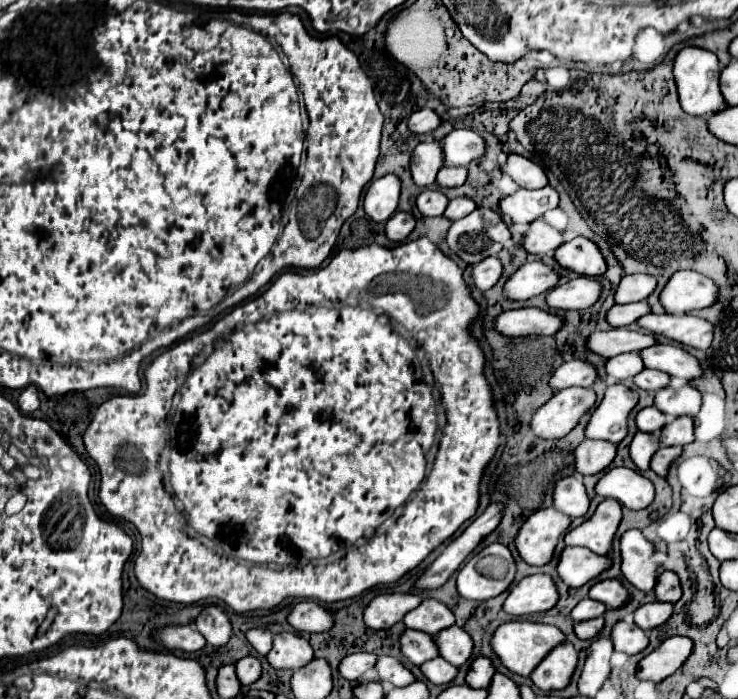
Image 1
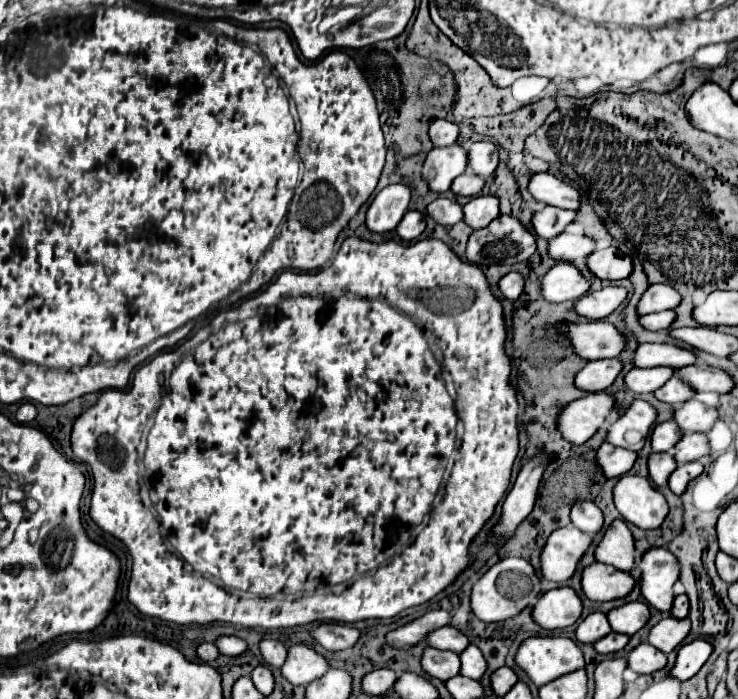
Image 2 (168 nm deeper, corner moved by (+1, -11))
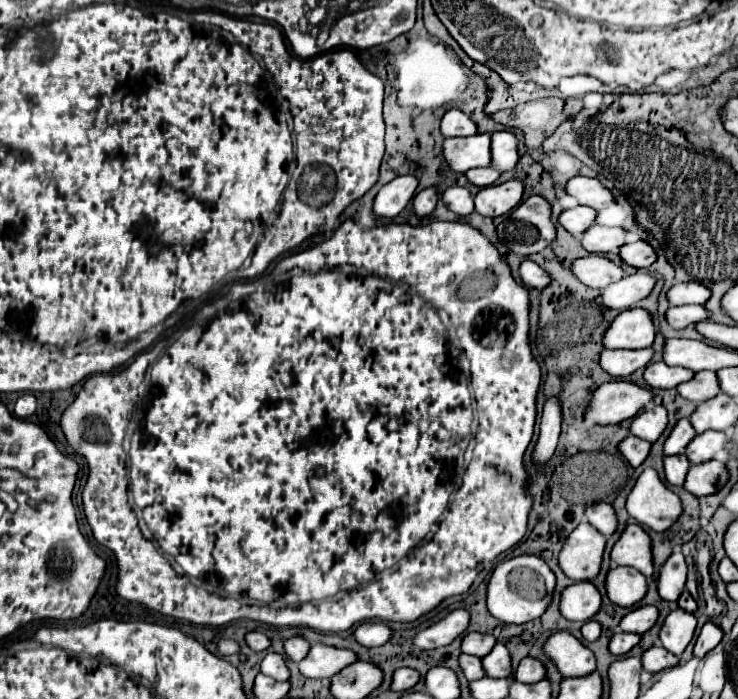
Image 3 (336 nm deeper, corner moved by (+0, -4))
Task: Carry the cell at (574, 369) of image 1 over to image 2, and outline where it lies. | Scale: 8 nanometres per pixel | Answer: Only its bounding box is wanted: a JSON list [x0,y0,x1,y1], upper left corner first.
[576,360,622,392]

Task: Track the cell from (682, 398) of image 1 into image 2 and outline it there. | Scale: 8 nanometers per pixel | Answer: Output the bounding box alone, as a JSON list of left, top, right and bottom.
[674,398,718,432]

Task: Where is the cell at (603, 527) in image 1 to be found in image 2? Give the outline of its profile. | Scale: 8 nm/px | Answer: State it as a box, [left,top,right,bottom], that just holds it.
[596,520,634,570]

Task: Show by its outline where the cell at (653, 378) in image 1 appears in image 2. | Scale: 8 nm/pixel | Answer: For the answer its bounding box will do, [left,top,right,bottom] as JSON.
[656,376,696,406]

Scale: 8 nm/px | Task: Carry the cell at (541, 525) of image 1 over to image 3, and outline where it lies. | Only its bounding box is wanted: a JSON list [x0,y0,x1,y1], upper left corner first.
[559,521,605,581]

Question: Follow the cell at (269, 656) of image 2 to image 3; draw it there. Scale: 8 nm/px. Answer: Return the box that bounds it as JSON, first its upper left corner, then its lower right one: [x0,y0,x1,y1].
[283,637,311,663]

